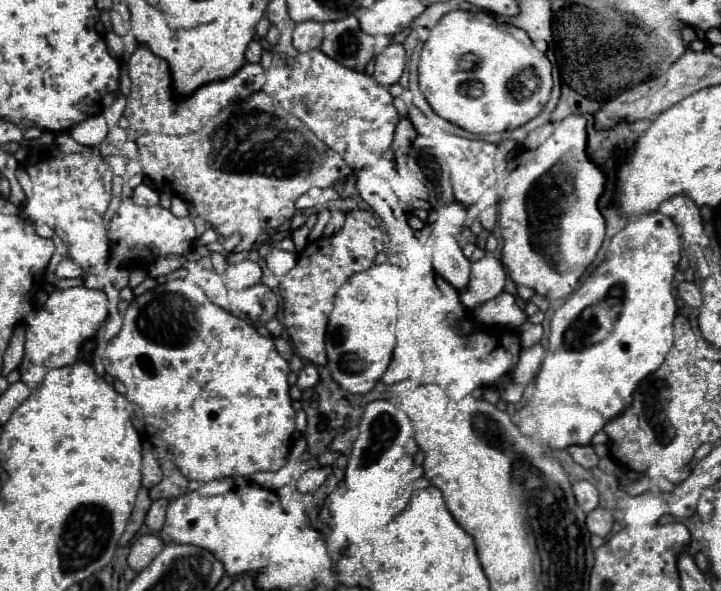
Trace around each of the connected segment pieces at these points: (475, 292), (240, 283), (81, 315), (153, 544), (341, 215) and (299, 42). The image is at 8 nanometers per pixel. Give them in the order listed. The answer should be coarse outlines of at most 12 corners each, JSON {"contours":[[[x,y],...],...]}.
{"contours":[[[492,254],[474,262],[458,292],[462,306],[494,300],[506,282],[504,266]],[[252,260],[228,264],[224,282],[244,290],[262,280],[262,268]],[[84,286],[54,290],[28,318],[20,380],[80,360],[108,300]],[[156,534],[138,536],[128,554],[128,566],[142,572],[164,548]],[[332,210],[324,234],[332,234],[344,224],[346,212]],[[300,22],[292,44],[310,52],[322,42],[320,22]]]}

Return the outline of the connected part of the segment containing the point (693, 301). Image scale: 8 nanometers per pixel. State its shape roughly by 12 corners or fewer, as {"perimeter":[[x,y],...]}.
{"perimeter":[[682,282],[678,294],[688,306],[702,306],[702,292],[692,282]]}

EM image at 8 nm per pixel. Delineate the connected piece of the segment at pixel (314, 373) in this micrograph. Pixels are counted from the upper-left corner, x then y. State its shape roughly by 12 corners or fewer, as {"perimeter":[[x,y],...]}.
{"perimeter":[[306,364],[298,374],[296,386],[300,390],[318,382],[314,364]]}

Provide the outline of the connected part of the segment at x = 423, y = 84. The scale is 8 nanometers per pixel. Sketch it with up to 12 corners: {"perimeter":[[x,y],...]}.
{"perimeter":[[452,10],[418,62],[438,116],[518,128],[552,90],[546,54],[484,10]]}

